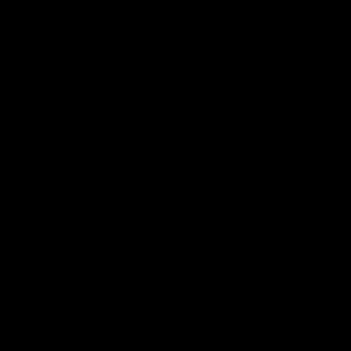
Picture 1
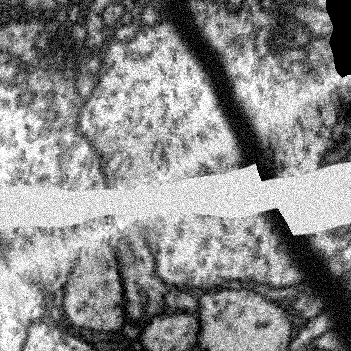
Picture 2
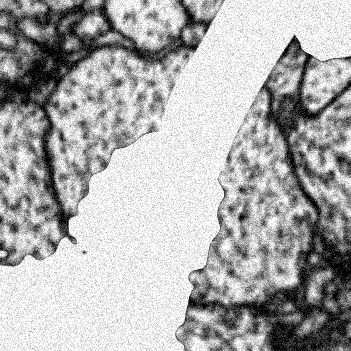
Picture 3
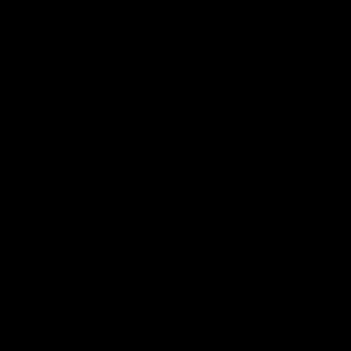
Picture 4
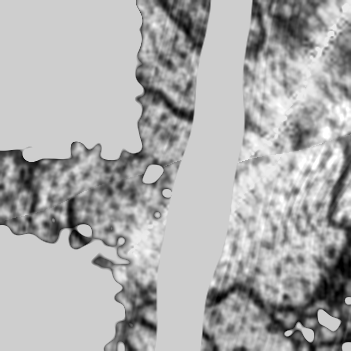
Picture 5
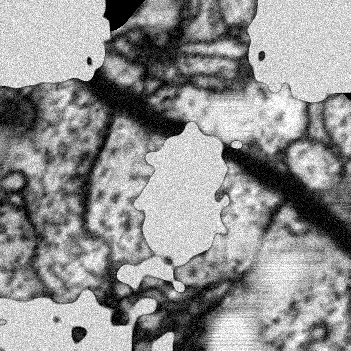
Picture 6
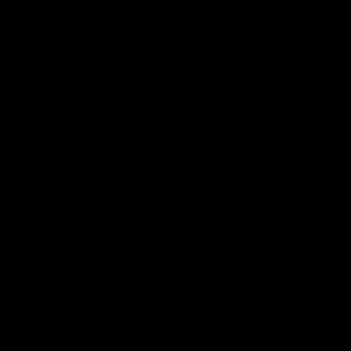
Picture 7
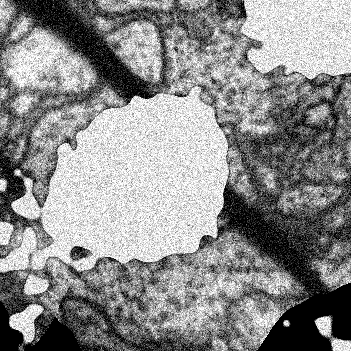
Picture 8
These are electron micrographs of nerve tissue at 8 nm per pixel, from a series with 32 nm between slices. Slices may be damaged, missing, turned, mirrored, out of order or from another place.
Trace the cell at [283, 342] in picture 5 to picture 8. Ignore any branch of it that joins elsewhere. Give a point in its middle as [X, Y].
[62, 56]

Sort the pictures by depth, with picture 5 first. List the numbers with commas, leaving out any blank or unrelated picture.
5, 8, 3, 2, 6

